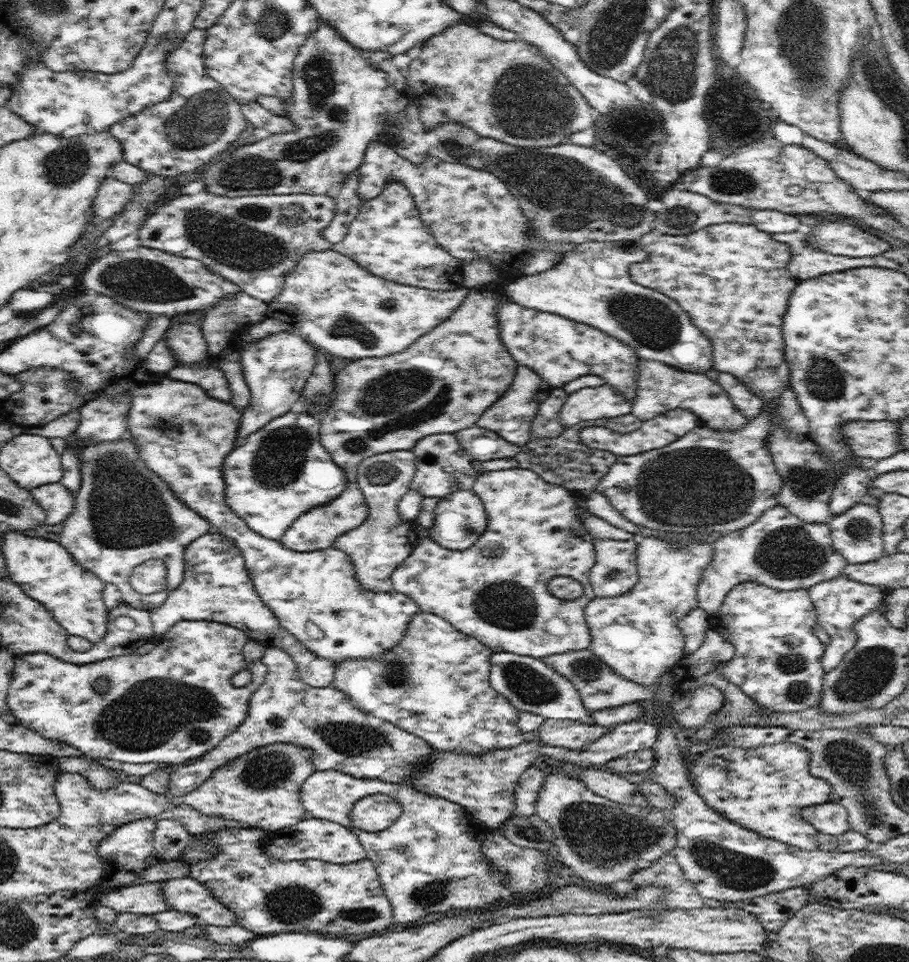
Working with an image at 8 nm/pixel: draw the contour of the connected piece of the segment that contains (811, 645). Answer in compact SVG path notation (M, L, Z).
M745 581L743 584L732 588L731 592L725 596L724 602L720 605L718 612L711 616L711 628L718 631L724 638L732 643L735 649L735 656L730 661L726 661L719 668L719 673L735 684L744 694L753 698L759 706L780 712L798 712L808 708L816 707L821 701L821 694L824 686L823 655L825 644L815 635L814 627L817 625L817 612L806 589L796 591L780 591L779 589L769 588L767 585Z

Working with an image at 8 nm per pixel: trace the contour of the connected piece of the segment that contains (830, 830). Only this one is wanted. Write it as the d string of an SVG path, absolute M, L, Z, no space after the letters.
M836 802L804 807L801 815L824 834L838 836L850 829L848 811Z

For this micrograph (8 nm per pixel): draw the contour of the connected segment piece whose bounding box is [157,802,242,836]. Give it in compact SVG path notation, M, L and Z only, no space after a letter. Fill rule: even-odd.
M180 802L180 806L174 805L163 810L157 818L172 819L184 825L190 836L198 836L220 831L222 829L240 827L242 824L236 820L225 819L223 816L206 816L192 806Z

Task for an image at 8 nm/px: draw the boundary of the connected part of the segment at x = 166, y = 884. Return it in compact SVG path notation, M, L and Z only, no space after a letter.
M188 876L161 882L170 909L197 918L199 924L227 927L237 924L235 912L218 902L199 881Z

